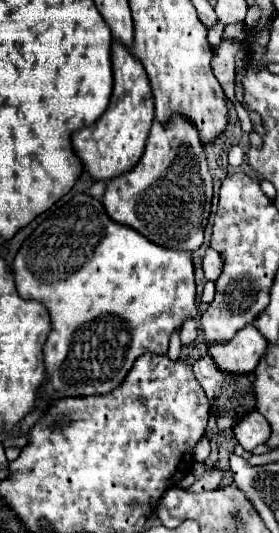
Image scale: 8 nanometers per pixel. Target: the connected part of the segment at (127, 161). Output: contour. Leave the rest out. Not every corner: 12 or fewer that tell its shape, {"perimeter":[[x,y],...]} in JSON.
{"perimeter":[[113,38],[113,94],[73,134],[95,180],[129,172],[155,100],[143,64]]}

